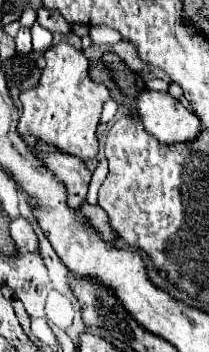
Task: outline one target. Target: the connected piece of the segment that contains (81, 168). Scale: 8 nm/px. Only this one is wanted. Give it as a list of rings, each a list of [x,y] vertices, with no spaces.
[[[60,151],[50,153],[44,159],[44,163],[56,175],[56,179],[68,187],[68,205],[72,209],[80,209],[80,205],[86,201],[88,183],[92,175],[88,165],[80,157],[60,153]]]

